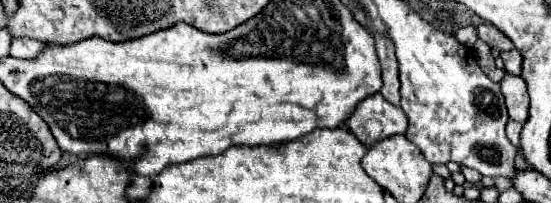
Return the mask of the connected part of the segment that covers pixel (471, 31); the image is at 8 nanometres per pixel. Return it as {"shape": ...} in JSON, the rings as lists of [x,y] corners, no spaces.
{"shape":[[[474,25],[462,27],[462,29],[458,29],[458,31],[454,33],[454,37],[456,37],[460,43],[464,43],[466,47],[472,47],[472,45],[476,43],[476,39],[478,39],[478,35],[476,35],[476,27],[474,27]]]}

